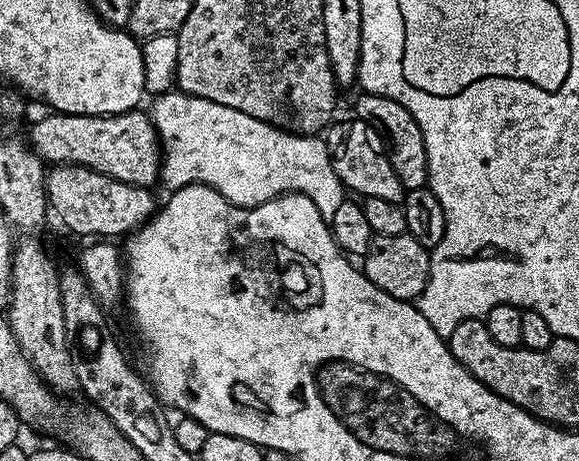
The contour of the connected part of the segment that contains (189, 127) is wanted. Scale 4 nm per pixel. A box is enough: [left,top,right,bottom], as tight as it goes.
[149,92,345,220]

